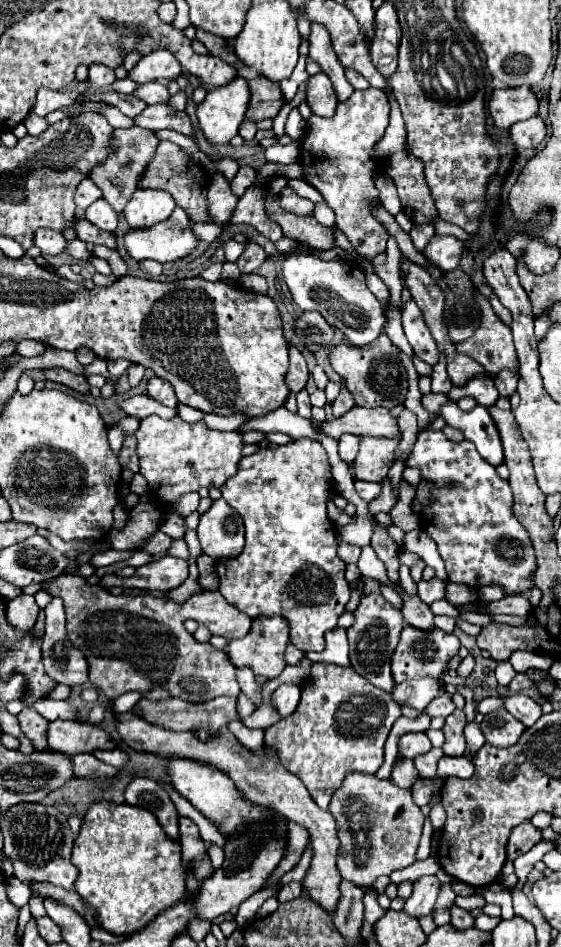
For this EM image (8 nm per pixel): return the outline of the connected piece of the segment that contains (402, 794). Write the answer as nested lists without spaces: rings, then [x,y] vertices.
[[[354,772],[344,780],[344,788],[332,798],[330,812],[338,826],[338,870],[344,880],[366,886],[378,876],[390,876],[394,870],[416,862],[424,816],[414,804],[410,790],[402,790],[390,780]]]

